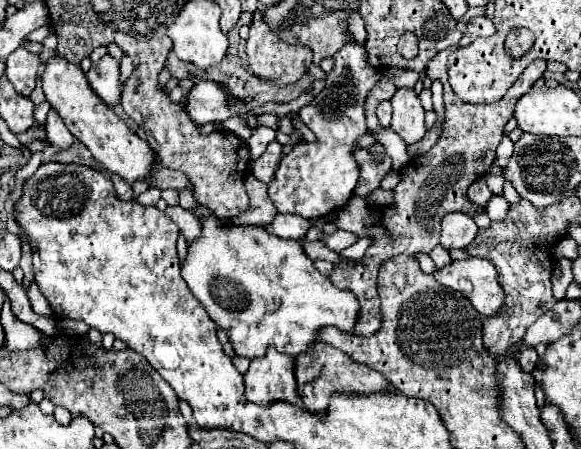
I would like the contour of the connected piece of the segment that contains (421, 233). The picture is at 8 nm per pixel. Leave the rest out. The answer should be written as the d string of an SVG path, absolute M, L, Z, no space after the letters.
M449 48L437 53L426 67L426 75L432 75L432 79L438 77L444 85L444 123L436 145L426 155L408 161L408 165L400 171L400 183L394 189L394 203L390 207L370 211L366 207L366 201L362 201L360 197L352 197L348 205L338 213L336 225L340 229L358 233L360 237L370 235L374 239L372 247L366 251L362 261L358 261L356 265L354 263L338 265L330 275L332 285L354 293L360 303L360 317L356 319L356 329L354 329L356 335L372 335L374 331L380 329L380 299L376 291L376 277L380 263L402 253L404 255L414 255L418 251L430 253L440 241L442 215L450 211L462 211L472 215L474 211L478 211L476 207L470 205L466 191L478 177L482 177L490 169L496 157L496 147L502 139L502 129L512 117L518 97L524 95L532 87L532 83L538 77L542 77L542 73L546 71L546 61L532 61L528 69L524 69L522 77L516 79L516 83L508 89L508 93L500 101L492 105L470 105L460 101L448 85L449 54Z

